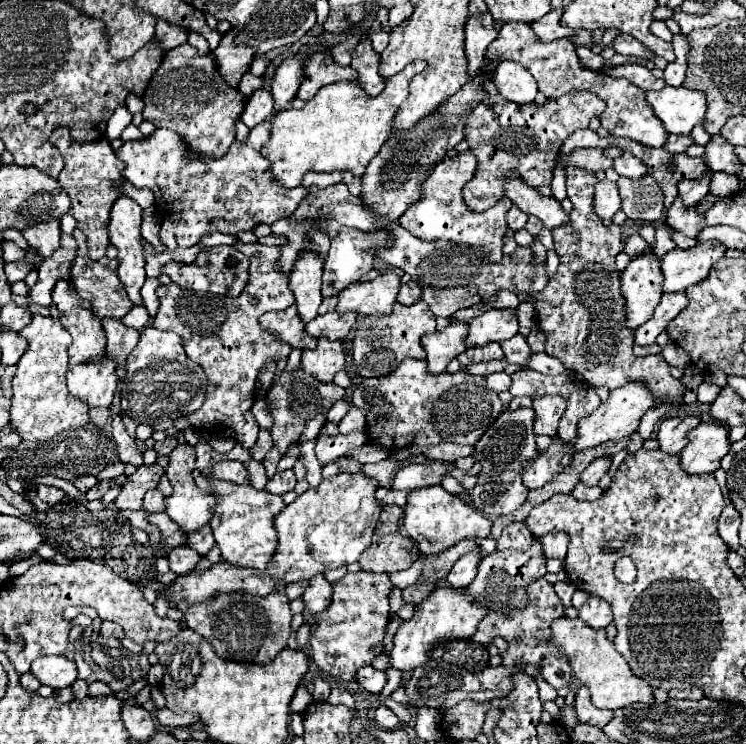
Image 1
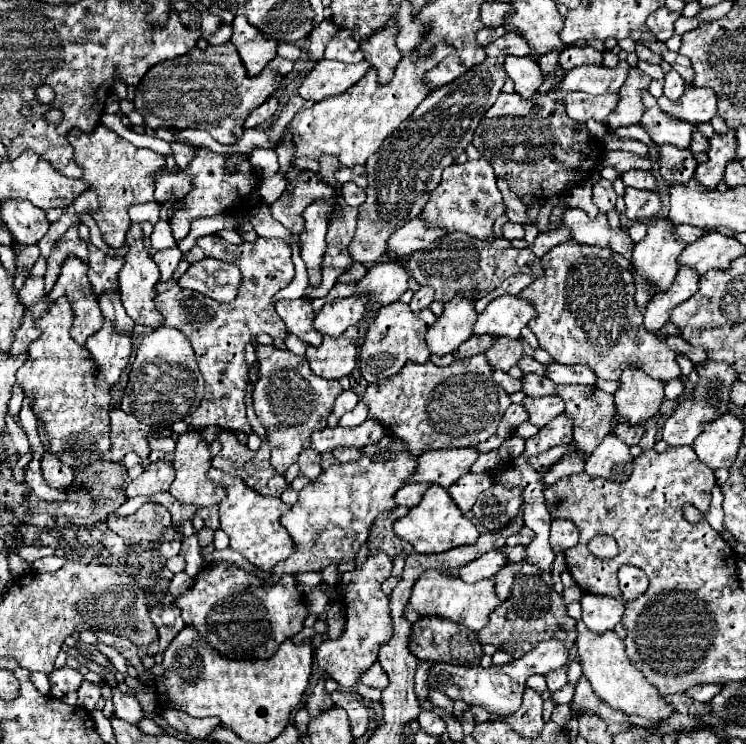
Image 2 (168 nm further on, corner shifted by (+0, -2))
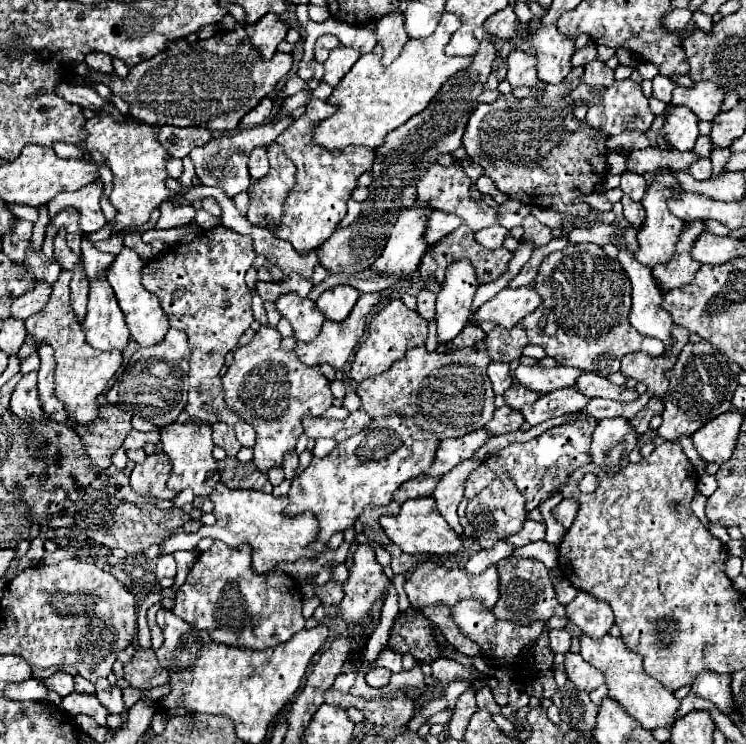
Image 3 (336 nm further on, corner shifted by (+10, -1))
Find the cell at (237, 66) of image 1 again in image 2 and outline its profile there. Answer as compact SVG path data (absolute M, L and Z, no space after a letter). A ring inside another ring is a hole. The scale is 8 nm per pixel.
M243 15L235 17L231 27L233 27L231 43L237 47L247 75L251 77L259 75L263 67L275 57L277 43L265 39L255 27L247 23L247 19L243 19Z

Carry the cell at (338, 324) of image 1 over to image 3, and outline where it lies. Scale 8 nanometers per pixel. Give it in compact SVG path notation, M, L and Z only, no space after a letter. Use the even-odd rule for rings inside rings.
M341 284L341 286L335 286L331 290L325 290L319 296L317 306L325 314L325 318L335 320L335 322L341 322L353 310L357 298L359 298L359 290L355 290L353 286Z

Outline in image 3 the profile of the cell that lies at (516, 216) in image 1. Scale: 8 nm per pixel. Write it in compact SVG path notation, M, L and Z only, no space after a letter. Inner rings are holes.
M491 226L491 228L485 228L485 230L475 232L475 240L477 240L481 246L489 248L489 250L499 248L499 246L503 244L505 236L507 236L507 230L505 230L503 226Z

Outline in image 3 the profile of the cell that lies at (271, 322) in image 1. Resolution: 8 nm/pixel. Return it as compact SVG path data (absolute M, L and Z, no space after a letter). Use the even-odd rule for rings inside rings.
M289 292L289 294L283 294L275 304L277 304L277 310L283 314L283 318L291 322L297 340L311 342L319 334L321 322L325 322L325 316L321 314L321 310L317 310L313 300L301 298L299 294Z

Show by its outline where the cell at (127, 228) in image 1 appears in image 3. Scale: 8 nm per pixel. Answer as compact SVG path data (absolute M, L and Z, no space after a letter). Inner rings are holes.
M123 248L121 254L111 264L109 274L107 274L107 280L109 280L109 284L115 290L119 308L125 314L125 322L127 322L131 340L135 340L141 348L155 346L157 342L161 342L161 338L165 338L165 334L169 330L169 320L165 316L165 312L161 310L159 300L141 286L141 268L143 268L143 264L145 262L131 248Z

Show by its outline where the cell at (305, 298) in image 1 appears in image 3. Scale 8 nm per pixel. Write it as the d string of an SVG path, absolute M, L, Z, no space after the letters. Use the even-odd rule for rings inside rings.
M313 100L307 104L305 112L293 120L293 124L277 136L277 144L297 166L297 178L293 190L285 198L285 210L281 216L281 226L275 230L275 236L293 244L301 254L317 250L337 228L341 218L347 212L347 200L357 188L357 178L371 170L375 160L375 150L367 146L349 146L345 150L329 152L323 146L313 142L313 126L335 112L337 106L325 100Z

